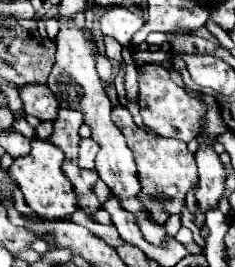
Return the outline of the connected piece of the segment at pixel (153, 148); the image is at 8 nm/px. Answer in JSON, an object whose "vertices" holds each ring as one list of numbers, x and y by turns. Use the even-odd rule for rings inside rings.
{"vertices":[[125,107,113,109,113,121,121,129,121,133,125,135,127,145,135,155,139,181,143,185,143,203,147,205,147,209,151,209,151,217,155,217,155,221,165,223,171,213,181,213,183,203,185,203,185,195,197,181,197,165,195,165,191,151,179,139,155,137,155,135,139,129,133,123,133,117]]}

